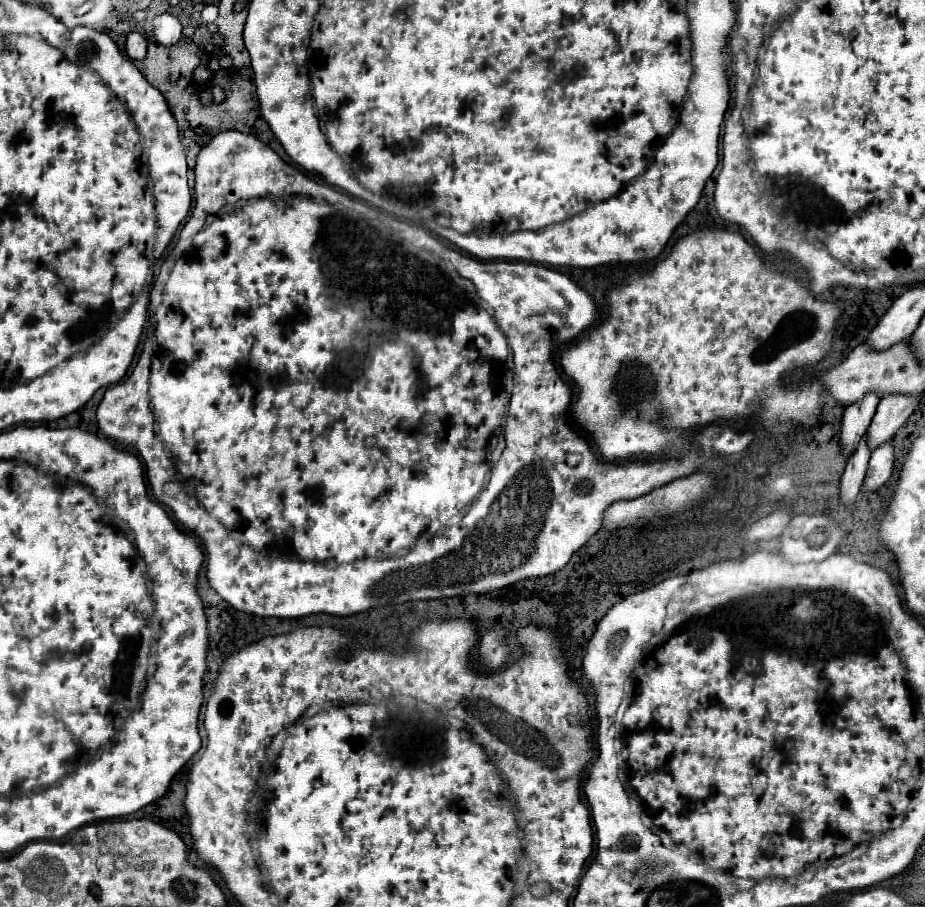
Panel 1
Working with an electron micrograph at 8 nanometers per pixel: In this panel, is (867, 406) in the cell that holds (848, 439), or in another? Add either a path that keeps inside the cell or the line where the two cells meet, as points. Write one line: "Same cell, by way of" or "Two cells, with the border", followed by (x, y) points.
Same cell, by way of (862, 418)

